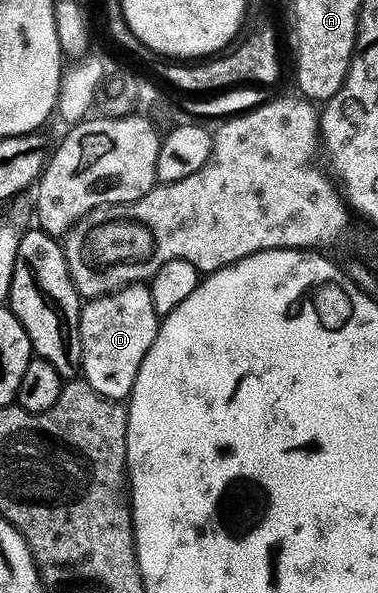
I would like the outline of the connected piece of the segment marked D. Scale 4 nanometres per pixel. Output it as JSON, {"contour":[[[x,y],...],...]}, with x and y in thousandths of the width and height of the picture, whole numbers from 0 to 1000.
{"contour":[[[384,477],[347,479],[294,499],[235,508],[212,536],[217,634],[228,646],[275,671],[341,676],[370,617],[381,617],[381,604],[392,604],[392,590],[402,590],[413,577],[421,551],[423,536],[402,516],[402,496]]]}

